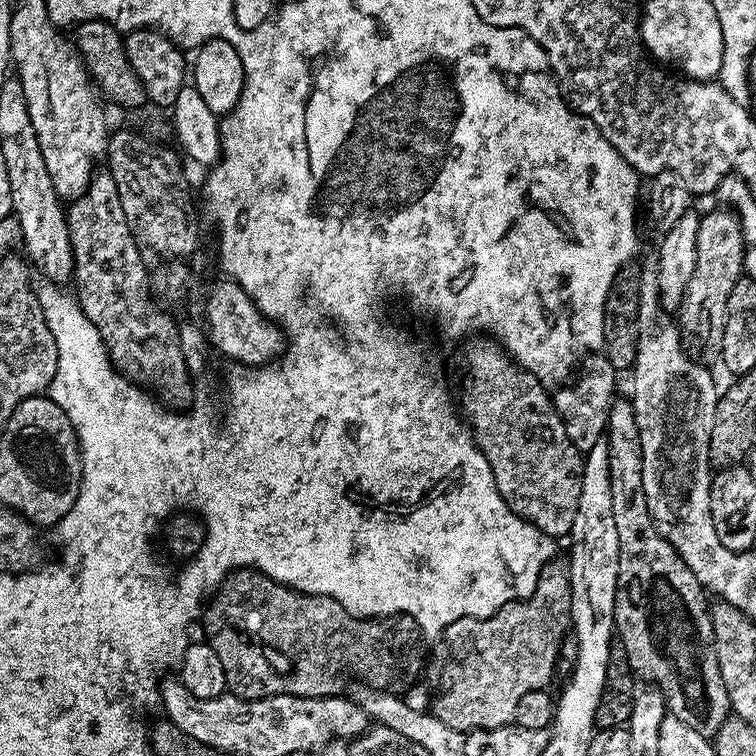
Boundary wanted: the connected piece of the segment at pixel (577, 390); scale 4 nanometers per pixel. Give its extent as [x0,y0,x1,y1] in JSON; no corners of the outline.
[554,354,618,454]

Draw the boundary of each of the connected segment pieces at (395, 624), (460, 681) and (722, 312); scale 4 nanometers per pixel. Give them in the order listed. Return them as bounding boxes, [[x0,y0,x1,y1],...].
[[202,568,426,700],[430,562,572,732],[678,206,746,356]]

